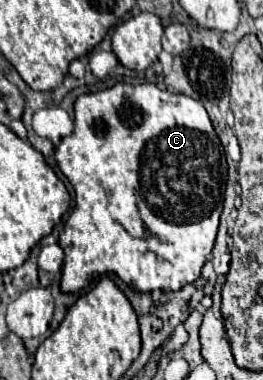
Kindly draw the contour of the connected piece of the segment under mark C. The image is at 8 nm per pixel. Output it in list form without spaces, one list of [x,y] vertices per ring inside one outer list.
[[[117,83],[109,89],[79,95],[75,107],[77,107],[75,109],[75,129],[55,149],[57,165],[75,189],[75,209],[69,215],[69,219],[59,235],[59,245],[65,251],[65,261],[63,261],[63,269],[61,269],[61,289],[67,293],[79,291],[79,289],[91,285],[91,281],[95,277],[105,275],[105,273],[117,273],[131,289],[137,289],[141,293],[147,293],[153,289],[177,291],[183,285],[193,283],[201,275],[201,267],[207,263],[207,259],[213,251],[217,227],[219,227],[219,217],[221,217],[221,209],[223,209],[223,199],[225,199],[225,187],[227,187],[225,151],[223,151],[223,145],[215,133],[215,127],[205,111],[205,107],[189,95],[169,93],[169,91],[159,89],[153,83],[141,83],[141,85]]]

